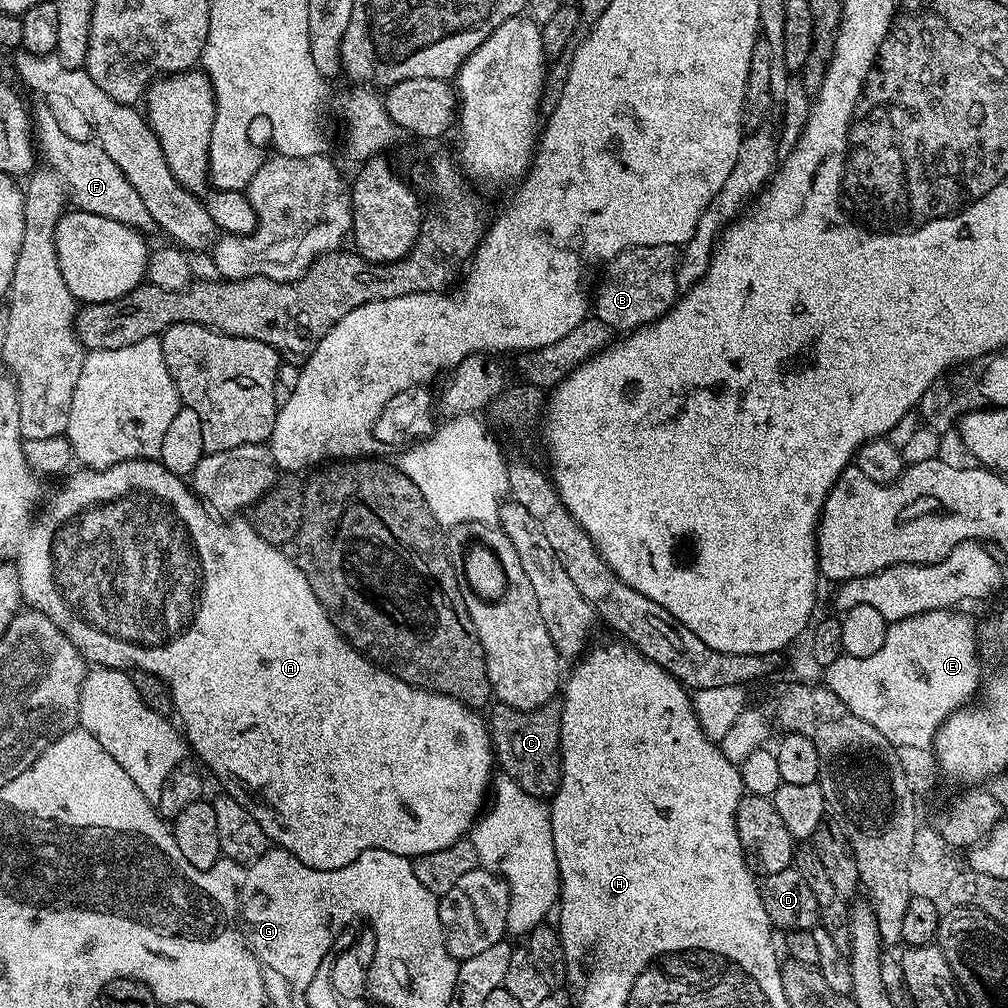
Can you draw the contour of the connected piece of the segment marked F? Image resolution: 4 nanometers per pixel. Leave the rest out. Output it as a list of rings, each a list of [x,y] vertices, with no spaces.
[[[38,102],[30,112],[34,127],[34,138],[39,153],[53,169],[50,169],[62,182],[67,197],[81,212],[88,212],[104,219],[118,221],[119,224],[137,231],[146,232],[153,227],[152,216],[144,206],[142,196],[130,184],[116,162],[108,156],[101,143],[76,141],[60,131],[52,110],[45,102]]]

